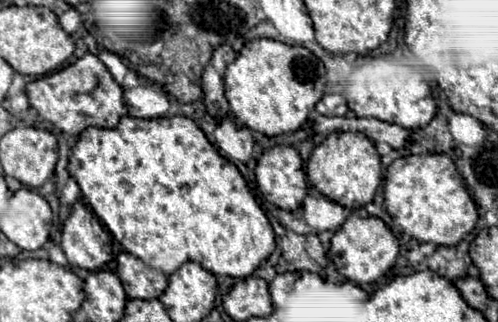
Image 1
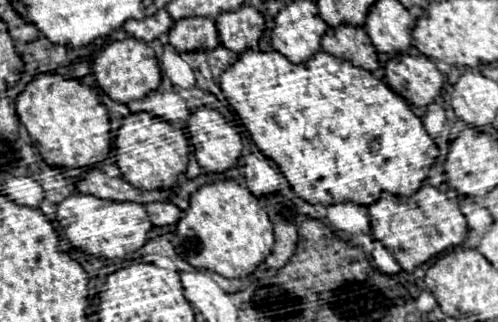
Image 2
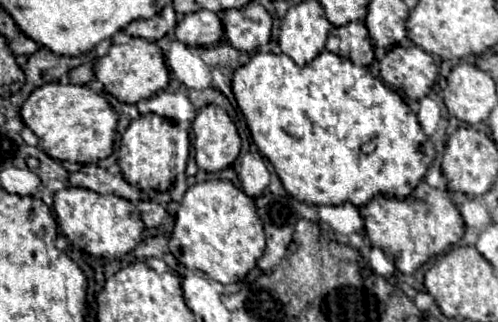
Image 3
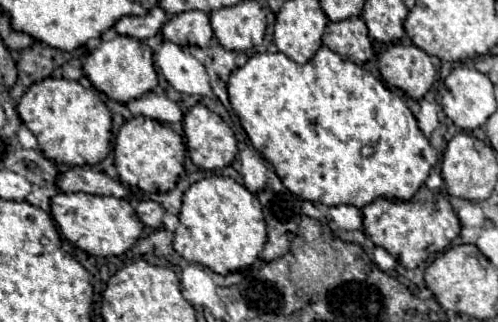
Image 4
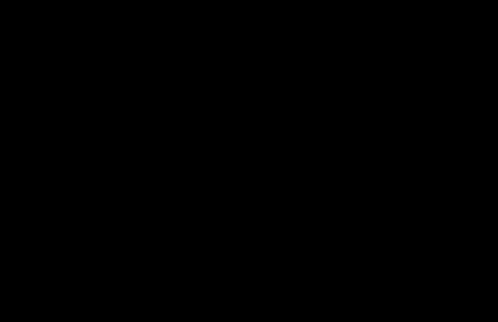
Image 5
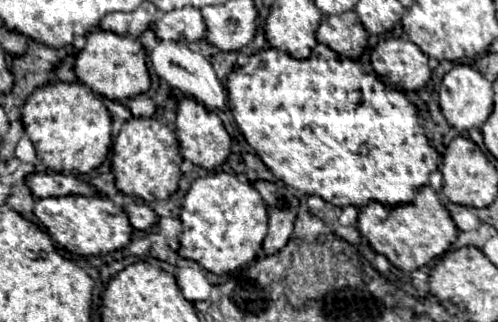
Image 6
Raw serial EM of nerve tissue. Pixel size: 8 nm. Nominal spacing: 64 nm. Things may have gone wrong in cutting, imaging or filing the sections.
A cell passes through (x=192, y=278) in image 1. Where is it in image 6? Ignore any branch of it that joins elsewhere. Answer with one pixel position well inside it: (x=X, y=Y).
(x=293, y=23)

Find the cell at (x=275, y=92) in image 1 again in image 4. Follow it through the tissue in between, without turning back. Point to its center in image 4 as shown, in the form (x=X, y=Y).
(x=221, y=226)

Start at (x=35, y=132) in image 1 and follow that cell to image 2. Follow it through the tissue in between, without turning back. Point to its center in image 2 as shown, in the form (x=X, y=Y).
(x=474, y=164)

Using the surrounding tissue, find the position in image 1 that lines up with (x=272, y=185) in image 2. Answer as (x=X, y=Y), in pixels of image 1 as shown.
(x=226, y=135)

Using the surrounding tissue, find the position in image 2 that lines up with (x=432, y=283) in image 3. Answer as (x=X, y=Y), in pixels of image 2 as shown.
(x=432, y=281)

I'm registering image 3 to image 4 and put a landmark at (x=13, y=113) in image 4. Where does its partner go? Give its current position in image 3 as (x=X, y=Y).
(x=15, y=116)

